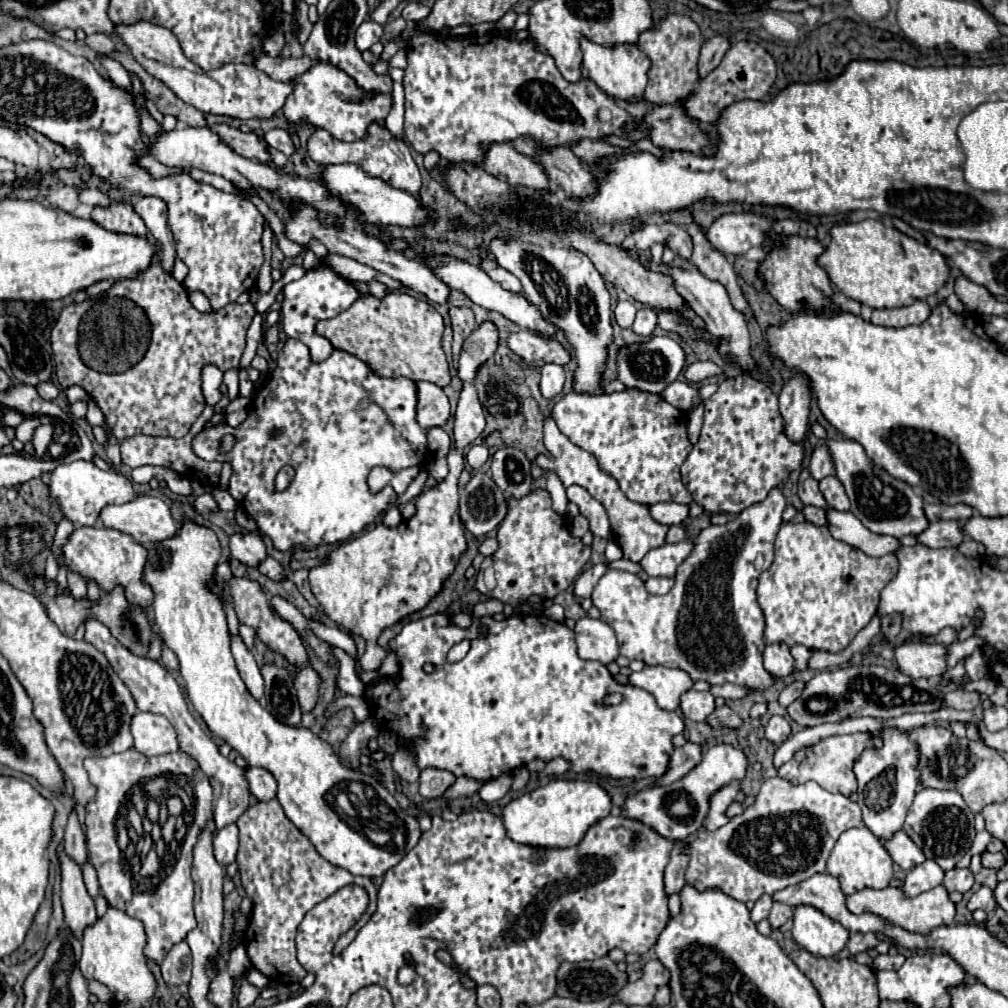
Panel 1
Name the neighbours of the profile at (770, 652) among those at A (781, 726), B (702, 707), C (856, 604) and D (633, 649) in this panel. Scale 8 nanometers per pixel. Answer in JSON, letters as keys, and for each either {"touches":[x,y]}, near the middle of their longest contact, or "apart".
{"A":"apart","B":"apart","C":{"touches":[777,642]},"D":{"touches":[763,664]}}

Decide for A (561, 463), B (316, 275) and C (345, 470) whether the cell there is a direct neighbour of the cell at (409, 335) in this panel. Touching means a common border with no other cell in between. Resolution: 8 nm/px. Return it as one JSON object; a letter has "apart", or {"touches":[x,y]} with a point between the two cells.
{"A":"apart","B":{"touches":[332,317]},"C":{"touches":[370,369]}}

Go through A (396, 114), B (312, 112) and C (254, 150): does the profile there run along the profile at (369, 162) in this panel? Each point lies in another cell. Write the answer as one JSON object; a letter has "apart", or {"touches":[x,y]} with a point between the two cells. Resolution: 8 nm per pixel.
{"A":{"touches":[393,134]},"B":{"touches":[341,139]},"C":"apart"}

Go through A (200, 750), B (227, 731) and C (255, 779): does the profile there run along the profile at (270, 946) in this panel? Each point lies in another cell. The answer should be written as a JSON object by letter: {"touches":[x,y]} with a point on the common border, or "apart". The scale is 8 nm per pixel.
{"A":{"touches":[241,814]},"B":{"touches":[315,847]},"C":{"touches":[267,801]}}

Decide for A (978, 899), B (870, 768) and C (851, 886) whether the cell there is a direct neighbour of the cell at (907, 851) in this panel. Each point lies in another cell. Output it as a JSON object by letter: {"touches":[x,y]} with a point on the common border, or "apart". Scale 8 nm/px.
{"A":"apart","B":{"touches":[892,836]},"C":{"touches":[888,853]}}

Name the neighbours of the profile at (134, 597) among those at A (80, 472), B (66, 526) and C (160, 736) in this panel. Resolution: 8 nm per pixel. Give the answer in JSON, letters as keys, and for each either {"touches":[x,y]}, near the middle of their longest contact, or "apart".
{"A":{"touches":[87,526]},"B":{"touches":[66,539]},"C":"apart"}

